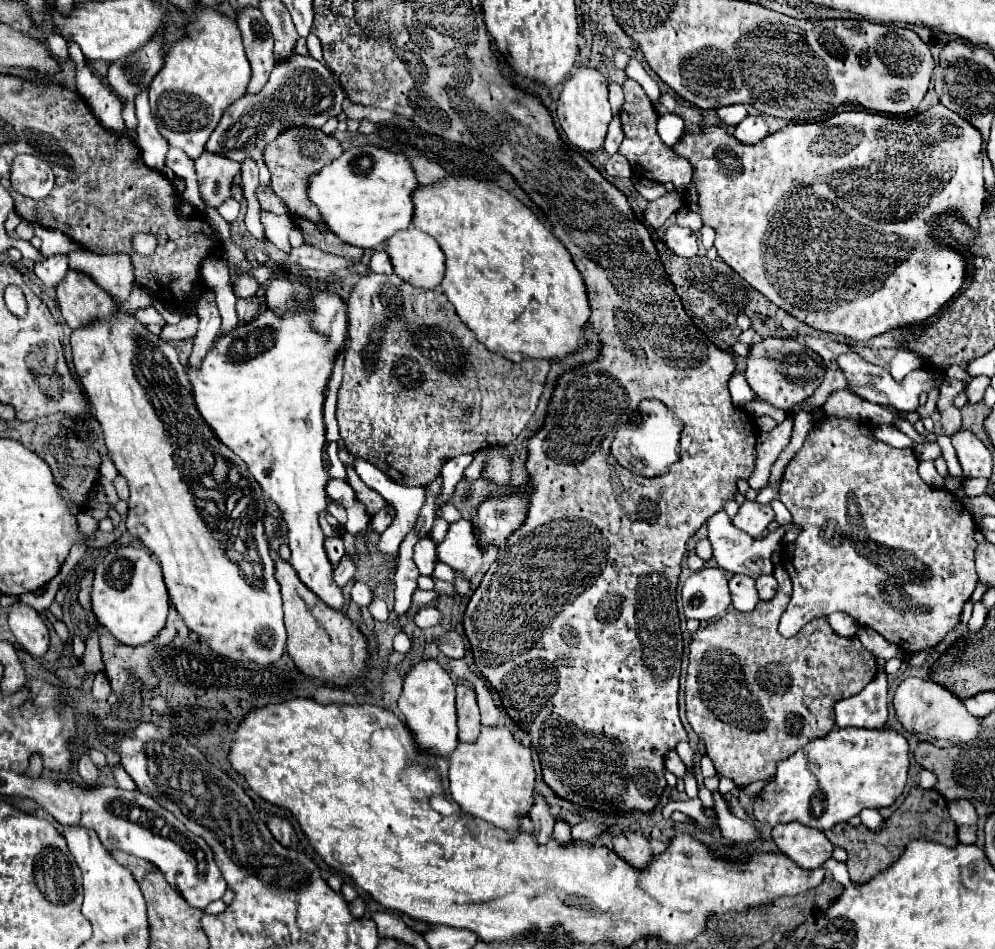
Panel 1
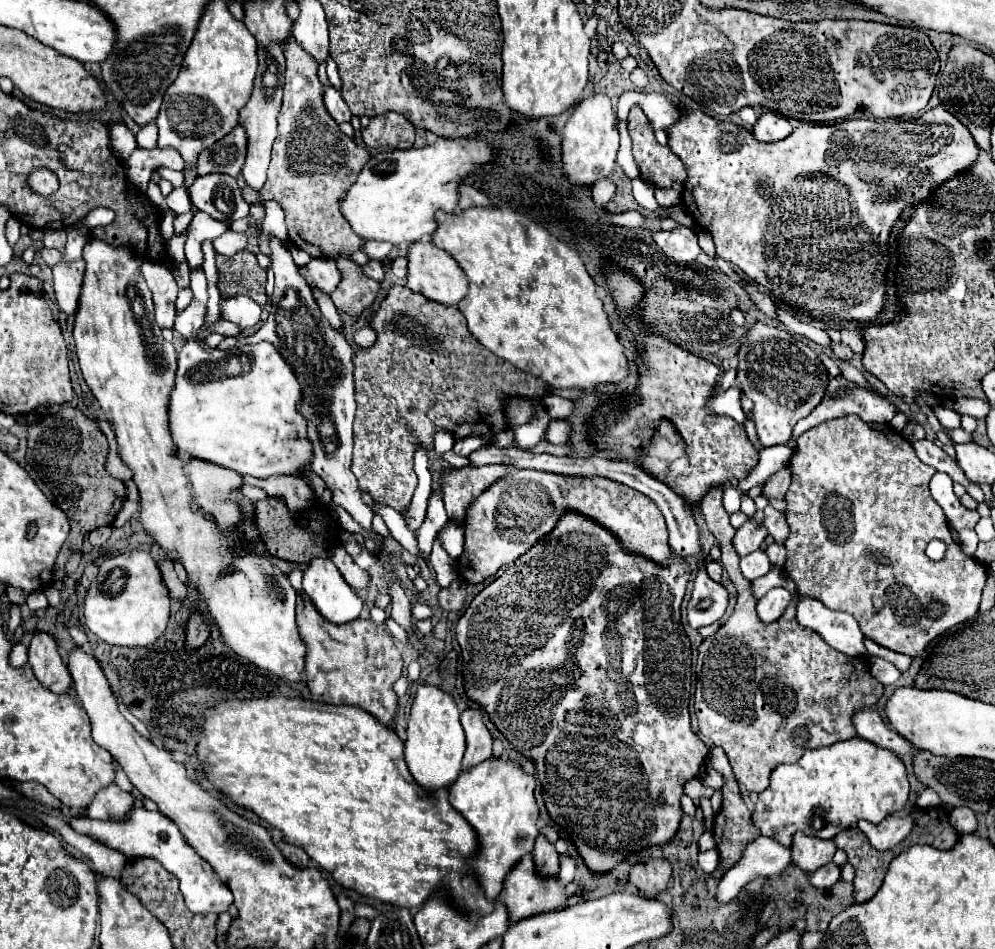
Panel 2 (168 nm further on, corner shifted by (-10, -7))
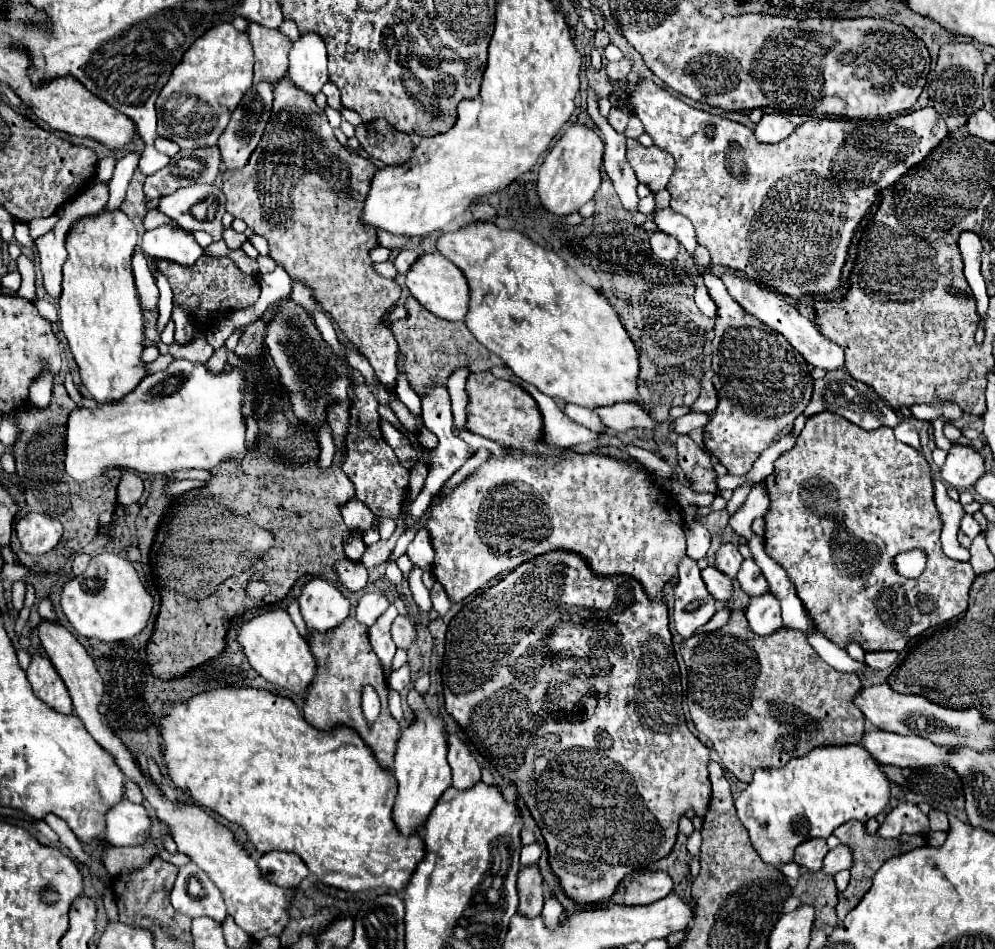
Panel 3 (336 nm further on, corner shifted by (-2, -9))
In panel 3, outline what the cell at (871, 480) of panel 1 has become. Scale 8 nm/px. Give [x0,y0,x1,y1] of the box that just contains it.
[764,414,976,652]

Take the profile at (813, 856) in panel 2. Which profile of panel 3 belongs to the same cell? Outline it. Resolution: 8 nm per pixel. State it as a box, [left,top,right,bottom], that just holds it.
[794,838,828,872]

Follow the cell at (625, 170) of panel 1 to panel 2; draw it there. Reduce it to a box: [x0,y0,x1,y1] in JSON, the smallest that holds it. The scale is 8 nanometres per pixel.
[592,178,616,206]

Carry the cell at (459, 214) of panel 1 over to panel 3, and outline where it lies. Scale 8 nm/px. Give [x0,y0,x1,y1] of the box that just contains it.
[436,222,640,408]

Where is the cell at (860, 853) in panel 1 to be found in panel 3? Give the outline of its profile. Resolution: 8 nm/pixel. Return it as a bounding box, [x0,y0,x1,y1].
[834,822,928,920]

